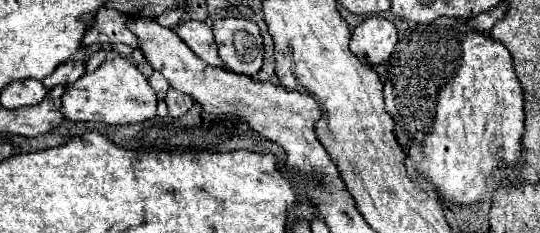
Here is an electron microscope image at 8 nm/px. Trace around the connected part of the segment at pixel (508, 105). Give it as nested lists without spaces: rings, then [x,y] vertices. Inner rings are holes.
[[[436,18],[436,20],[434,20],[434,22],[430,22],[430,24],[416,24],[416,22],[408,22],[408,28],[406,28],[406,30],[402,30],[402,32],[400,32],[400,34],[398,34],[398,36],[400,36],[400,40],[398,40],[398,44],[396,44],[396,50],[394,50],[394,54],[392,54],[392,56],[390,56],[390,60],[388,60],[388,62],[386,62],[386,64],[380,64],[380,66],[378,66],[378,68],[376,68],[376,70],[378,70],[378,76],[380,76],[380,80],[382,80],[382,82],[384,82],[384,89],[383,89],[383,93],[384,93],[384,99],[385,99],[385,108],[386,108],[386,110],[387,110],[387,112],[388,112],[388,113],[390,113],[390,114],[392,114],[392,118],[394,118],[394,128],[396,128],[396,136],[398,136],[398,140],[400,140],[400,146],[402,146],[402,148],[404,148],[404,152],[406,152],[406,156],[408,156],[408,158],[406,158],[406,168],[408,168],[408,172],[412,172],[412,174],[414,174],[414,172],[416,172],[416,170],[420,170],[420,172],[422,172],[422,174],[426,174],[426,176],[428,176],[428,178],[430,178],[430,182],[432,182],[432,184],[434,184],[434,186],[436,186],[436,188],[438,188],[438,190],[440,190],[440,192],[442,192],[442,194],[444,194],[444,196],[446,196],[446,198],[452,198],[452,200],[460,200],[460,204],[472,204],[472,202],[476,202],[476,200],[480,200],[480,198],[482,198],[482,196],[484,196],[484,192],[486,192],[486,188],[488,188],[488,178],[492,178],[492,174],[494,174],[494,172],[496,172],[496,170],[506,170],[506,168],[504,168],[504,166],[508,166],[508,164],[514,164],[514,162],[516,162],[516,160],[518,160],[518,158],[520,158],[520,138],[522,138],[522,96],[520,96],[520,84],[518,84],[518,80],[516,80],[516,74],[514,74],[514,66],[512,66],[512,60],[510,60],[510,52],[508,52],[508,50],[506,50],[506,46],[504,46],[504,44],[500,44],[500,42],[496,42],[496,40],[494,40],[494,38],[492,38],[492,36],[488,36],[488,34],[480,34],[480,32],[476,32],[476,30],[472,30],[472,28],[470,28],[470,26],[468,26],[468,24],[466,24],[466,22],[462,22],[462,20],[456,20],[456,18]],[[391,94],[392,94],[392,96],[398,96],[398,104],[400,104],[400,108],[402,108],[402,110],[418,110],[418,112],[420,112],[420,110],[422,110],[422,112],[426,112],[426,114],[422,114],[422,116],[418,116],[418,114],[416,114],[416,116],[406,116],[406,118],[404,118],[404,112],[403,112],[403,114],[402,114],[402,112],[400,112],[400,111],[401,111],[401,110],[400,110],[400,108],[399,108],[399,106],[398,106],[398,104],[397,104],[397,102],[396,102],[396,99],[393,99],[393,102],[392,102],[392,99],[391,99]]]

